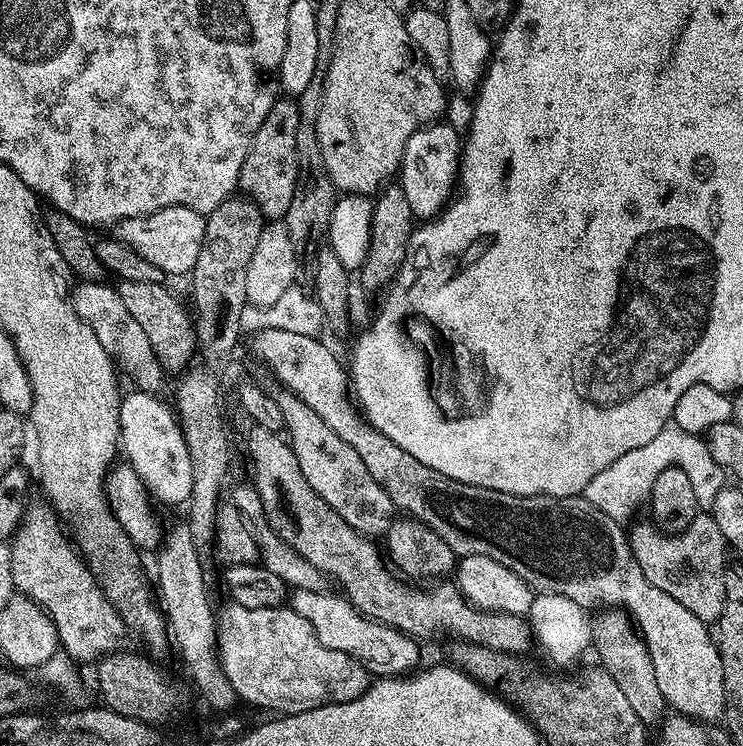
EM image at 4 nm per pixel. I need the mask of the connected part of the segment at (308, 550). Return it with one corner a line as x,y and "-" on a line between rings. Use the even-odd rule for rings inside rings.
257,426
252,430
248,436
248,456
252,459
251,483
261,498
263,519
268,520
270,528
302,559
316,567
329,581
332,579
341,588
339,591
344,599
363,616
390,626
417,642
436,640
439,636
456,636
452,638
509,654
522,651
528,640
530,644
530,625
525,617
505,612
485,612
469,602
452,582
437,583
429,587
432,588
429,592
423,592
420,589
423,587
413,586
393,575
381,549
380,552
376,549
377,541
346,526
346,522
342,522
342,518
338,518
338,514
334,514
334,510
330,510
330,506
314,494
287,439

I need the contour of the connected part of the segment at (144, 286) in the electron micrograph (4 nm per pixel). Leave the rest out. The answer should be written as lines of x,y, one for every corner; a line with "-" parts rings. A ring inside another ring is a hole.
121,280
115,285
115,290
118,298
122,298
123,304
126,305
126,311
137,320
138,326
142,326
146,338
150,338
150,346
155,350
156,359
161,365
168,370
184,370
189,367
188,359
198,352
196,329
189,309
180,305
179,298
168,287
167,283

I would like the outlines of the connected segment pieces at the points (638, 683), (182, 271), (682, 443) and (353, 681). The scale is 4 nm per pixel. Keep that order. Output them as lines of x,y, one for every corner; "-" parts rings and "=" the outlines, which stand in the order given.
608,610
599,613
590,626
592,634
592,648
599,658
599,665
604,672
610,674
614,682
621,688
622,694
629,700
634,714
646,728
657,727
666,716
667,704
662,698
661,690
654,676
653,662
650,661
649,651
634,631
631,617
622,610
=
170,206
154,214
122,220
114,228
115,239
130,246
130,250
142,254
146,262
158,266
158,270
162,270
168,278
187,277
191,273
194,262
198,262
198,254
202,251
202,234
206,234
205,217
186,206
=
666,426
646,446
638,446
638,450
630,450
630,454
622,454
618,462
610,462
602,474
594,474
588,485
584,487
582,496
597,512
609,516
617,522
631,521
636,507
647,501
652,494
654,478
667,468
678,467
686,478
690,478
690,486
694,488
694,498
701,509
711,509
718,490
726,486
726,473
724,469
714,462
708,450
708,445
699,435
686,432
675,426
=
231,602
227,603
226,606
227,607
222,610
220,608
218,612
218,619
216,622
216,652
220,659
221,668
226,674
226,678
230,680
230,684
241,701
244,702
245,700
246,703
253,704
256,708
265,708
268,714
293,716
299,712
314,710
318,706
345,704
354,698
358,698
368,689
370,673
365,670
364,666
358,663
354,657
342,654
342,650
330,650
330,646
322,646
322,642
318,642
318,638
312,633
310,622
306,622
306,620
294,611
291,606
267,608
266,610
246,610
246,606
238,606

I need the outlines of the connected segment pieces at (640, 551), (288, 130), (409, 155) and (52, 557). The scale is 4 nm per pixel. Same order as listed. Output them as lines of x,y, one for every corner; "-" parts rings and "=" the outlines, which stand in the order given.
698,514
681,532
671,534
661,532
651,522
635,524
631,525
631,527
633,526
632,533
630,530
626,536
628,546
638,562
638,566
642,568
642,574
646,574
648,581
654,586
658,586
658,590
662,590
662,594
670,594
670,598
674,598
674,602
680,602
682,606
686,606
686,610
690,610
690,614
694,614
699,620
705,622
719,620
726,594
726,586
724,585
726,541
722,530
718,530
718,522
714,522
712,515
=
278,98
270,106
270,114
262,118
262,126
258,126
258,134
254,134
250,150
246,154
246,162
242,162
239,191
254,201
265,218
284,218
290,210
290,198
294,198
296,179
300,173
298,162
298,122
300,121
300,105
292,98
=
433,122
410,134
402,154
398,183
406,194
406,202
410,202
413,217
421,221
433,219
453,199
460,174
461,151
461,133
447,122
=
35,504
25,511
24,518
10,541
13,589
19,595
29,596
38,607
47,612
55,624
61,649
73,661
92,664
123,651
127,647
130,629
121,618
119,607
104,593
101,581
84,569
85,561
78,555
77,549
73,545
72,549
67,538
52,525
52,520
48,517
49,505

